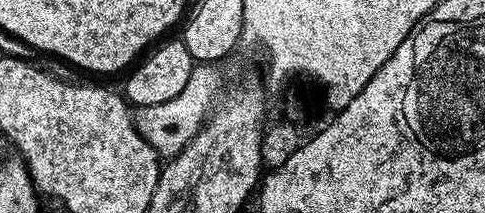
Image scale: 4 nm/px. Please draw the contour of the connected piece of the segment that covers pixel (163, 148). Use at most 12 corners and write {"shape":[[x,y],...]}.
{"shape":[[196,65],[165,104],[134,111],[160,159],[180,154],[221,93],[218,69]]}

